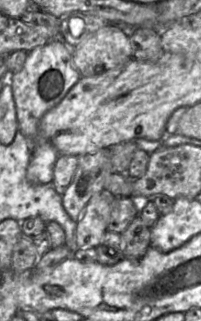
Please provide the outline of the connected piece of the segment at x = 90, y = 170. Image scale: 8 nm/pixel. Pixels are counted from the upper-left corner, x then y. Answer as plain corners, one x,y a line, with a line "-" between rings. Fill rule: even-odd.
108,148
76,157
77,169
70,185
61,195
64,209
75,222
81,218
92,196
105,189
105,180
112,173

